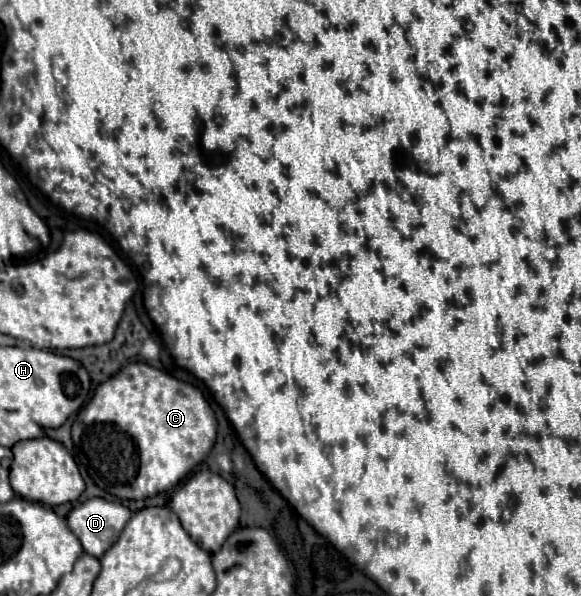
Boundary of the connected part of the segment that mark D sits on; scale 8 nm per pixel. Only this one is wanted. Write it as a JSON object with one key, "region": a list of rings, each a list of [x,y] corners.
{"region":[[[92,498],[78,504],[68,516],[68,528],[78,536],[84,552],[102,558],[106,548],[118,540],[122,528],[130,520],[132,512],[122,504],[106,502],[102,498]]]}

